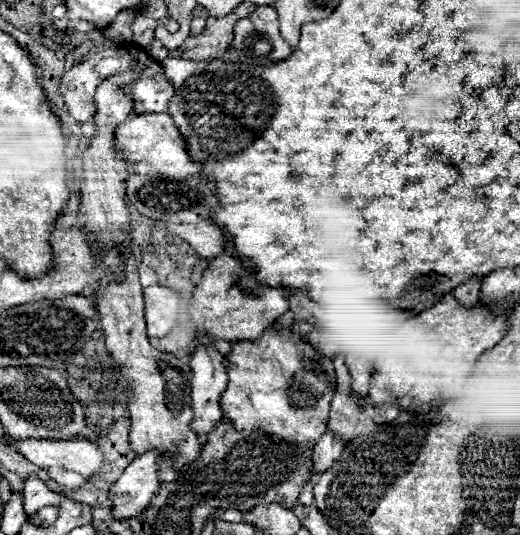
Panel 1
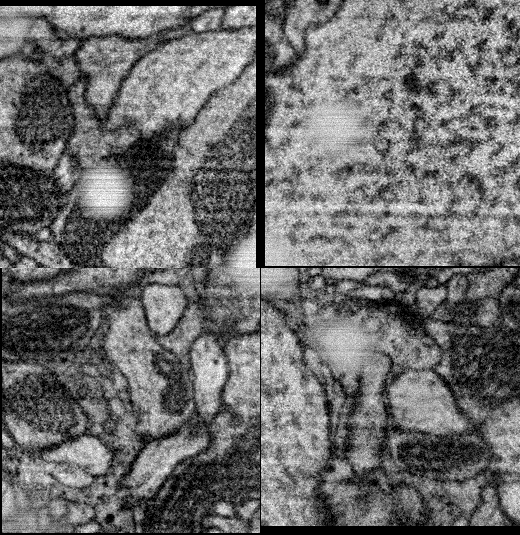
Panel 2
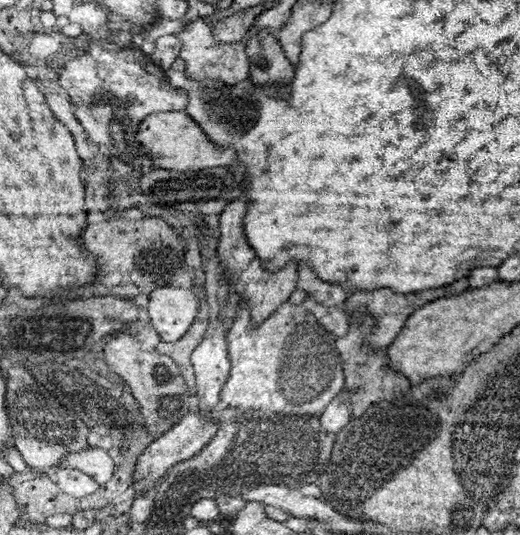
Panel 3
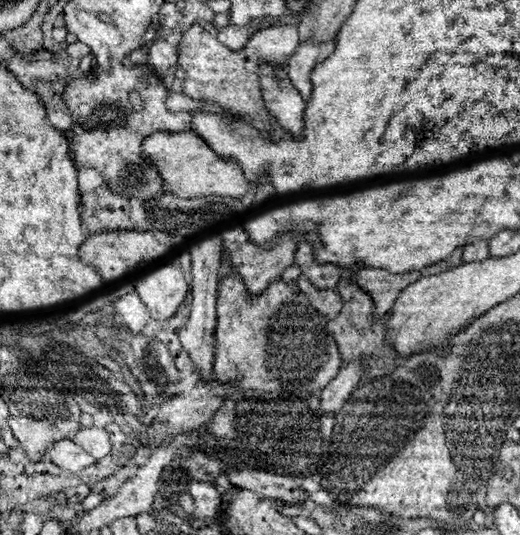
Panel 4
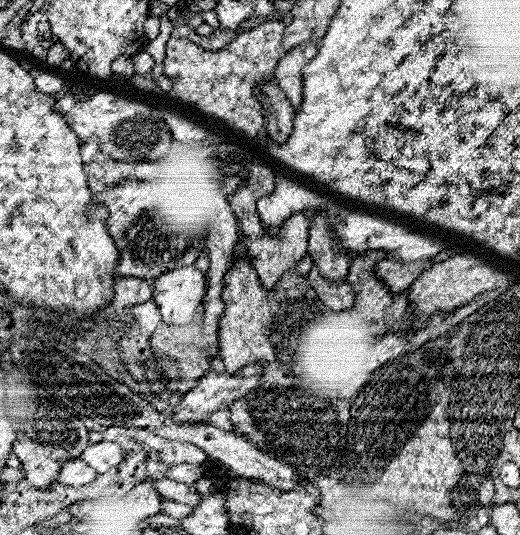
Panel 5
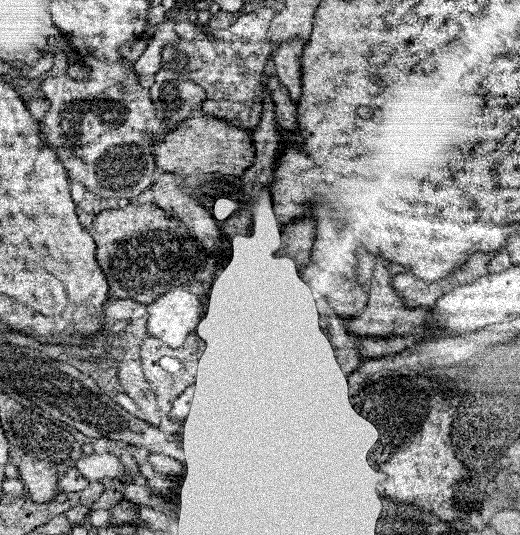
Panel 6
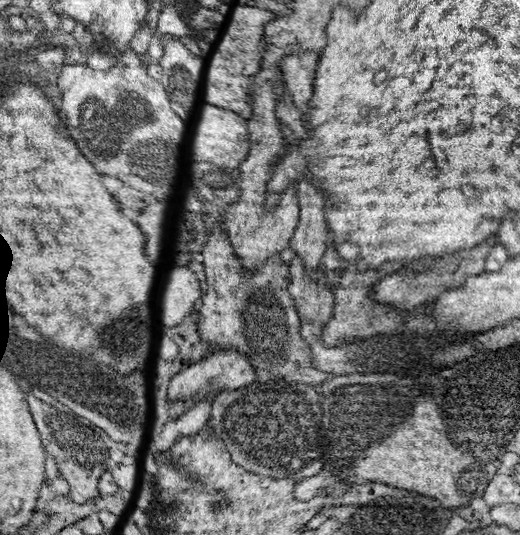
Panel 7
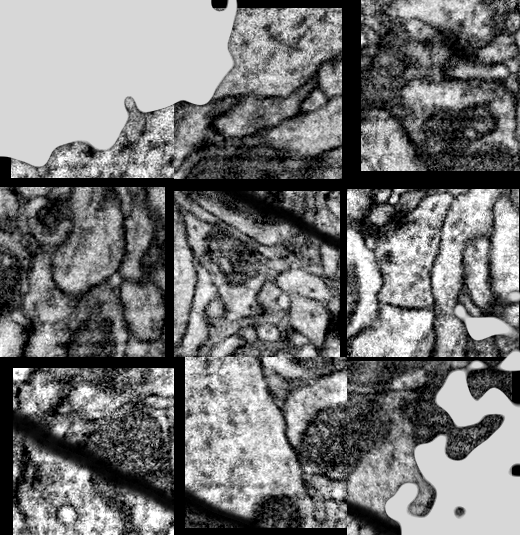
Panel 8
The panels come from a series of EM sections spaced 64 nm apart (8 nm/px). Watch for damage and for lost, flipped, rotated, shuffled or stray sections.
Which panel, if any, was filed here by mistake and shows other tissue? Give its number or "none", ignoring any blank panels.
none

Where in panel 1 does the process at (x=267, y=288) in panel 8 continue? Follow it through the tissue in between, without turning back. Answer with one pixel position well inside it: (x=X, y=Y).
(x=69, y=479)

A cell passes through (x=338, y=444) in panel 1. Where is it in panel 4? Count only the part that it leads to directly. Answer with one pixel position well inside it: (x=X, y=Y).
(x=334, y=396)

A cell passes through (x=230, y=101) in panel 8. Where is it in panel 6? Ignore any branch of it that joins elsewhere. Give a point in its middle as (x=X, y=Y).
(x=387, y=314)

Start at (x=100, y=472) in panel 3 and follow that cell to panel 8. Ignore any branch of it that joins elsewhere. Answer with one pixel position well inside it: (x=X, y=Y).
(x=295, y=281)

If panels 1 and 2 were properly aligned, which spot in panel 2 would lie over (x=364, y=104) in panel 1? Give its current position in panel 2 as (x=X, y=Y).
(x=368, y=102)

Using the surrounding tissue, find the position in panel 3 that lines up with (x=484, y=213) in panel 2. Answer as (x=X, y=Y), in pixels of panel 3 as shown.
(x=484, y=214)

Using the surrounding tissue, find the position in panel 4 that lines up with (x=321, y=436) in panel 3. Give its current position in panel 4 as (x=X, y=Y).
(x=317, y=428)

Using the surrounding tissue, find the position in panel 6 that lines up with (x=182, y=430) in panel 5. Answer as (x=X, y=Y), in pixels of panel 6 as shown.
(x=165, y=444)

